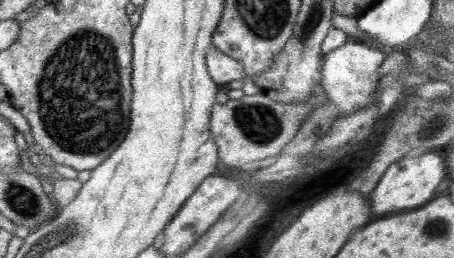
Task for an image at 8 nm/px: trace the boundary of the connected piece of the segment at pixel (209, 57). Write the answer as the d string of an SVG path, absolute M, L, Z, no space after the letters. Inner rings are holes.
M213 45L206 52L206 66L211 79L216 84L221 85L223 83L230 83L231 81L246 79L242 63L225 55Z

